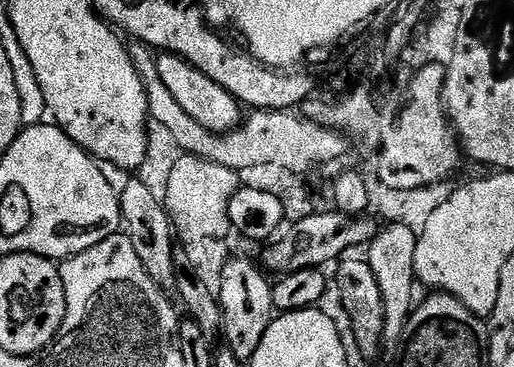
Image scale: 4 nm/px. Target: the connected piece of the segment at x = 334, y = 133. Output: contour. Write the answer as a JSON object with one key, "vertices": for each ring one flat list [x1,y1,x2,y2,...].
{"vertices":[[133,44,128,47,128,51,147,92,150,119,159,121,164,127,168,127,168,131,172,131,182,154,194,154,196,158,211,160,211,164,219,164,235,171,267,165,289,169,295,174,305,176,308,175,308,170,343,157,345,148,347,152,347,138,340,131,330,129,325,124,309,122,300,113,283,110,252,111,236,129,225,134,213,134,203,128,194,117,187,116,175,102,170,89,160,79,157,58,150,47]]}

